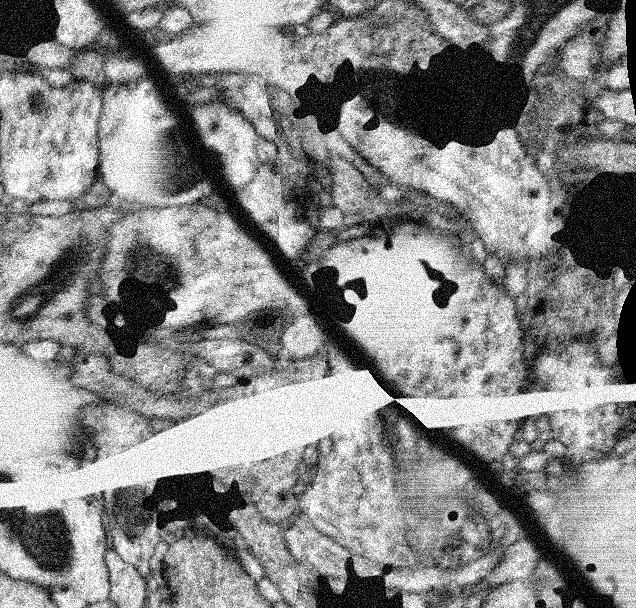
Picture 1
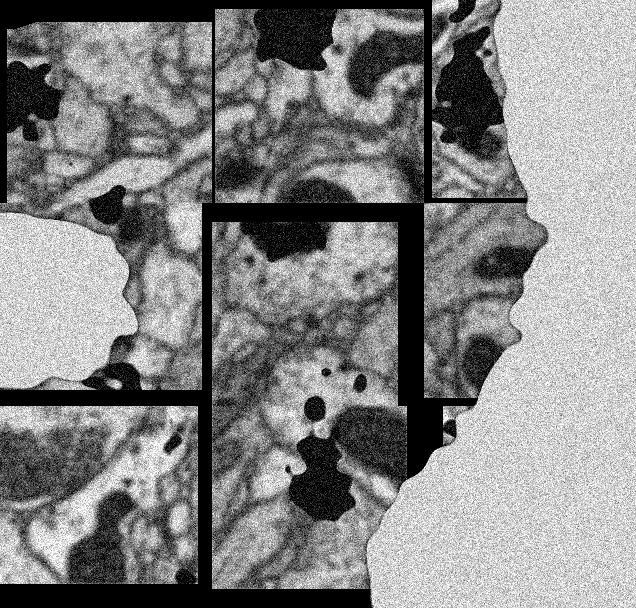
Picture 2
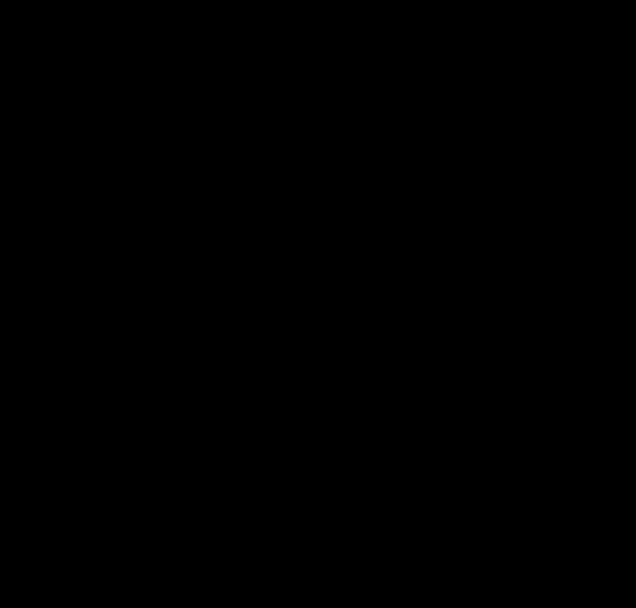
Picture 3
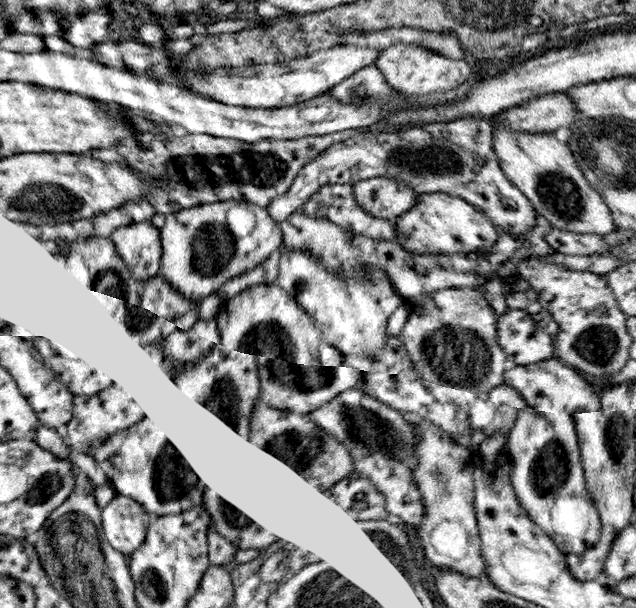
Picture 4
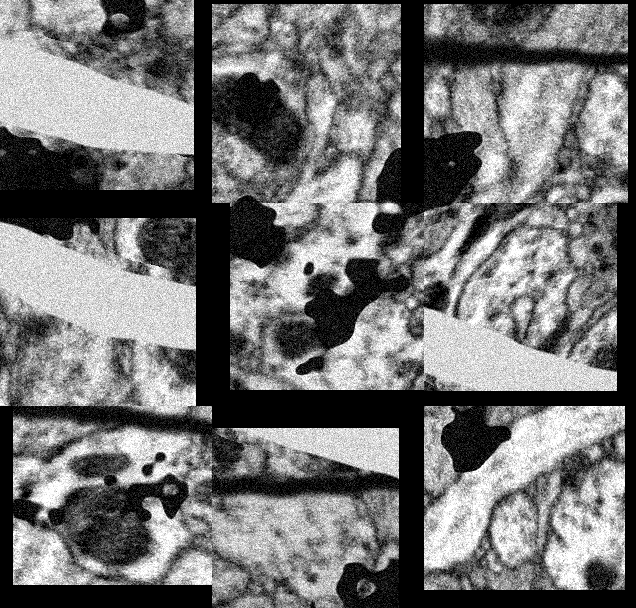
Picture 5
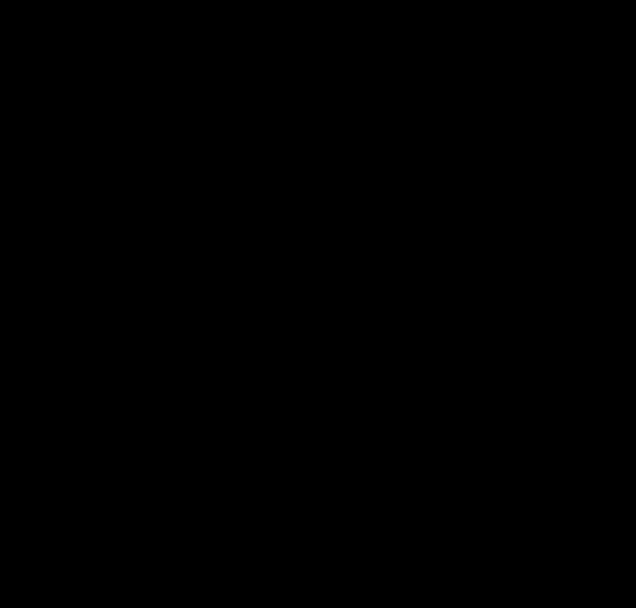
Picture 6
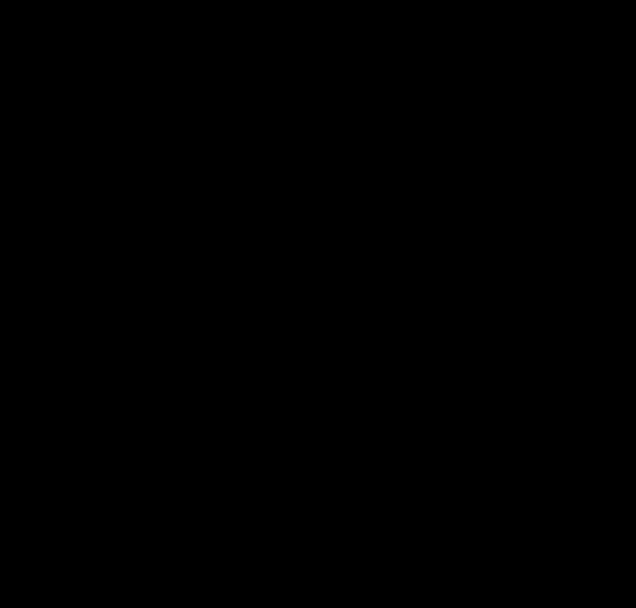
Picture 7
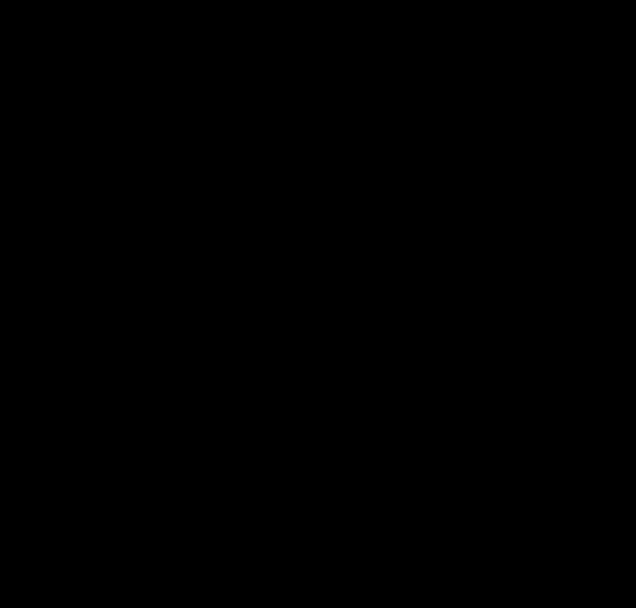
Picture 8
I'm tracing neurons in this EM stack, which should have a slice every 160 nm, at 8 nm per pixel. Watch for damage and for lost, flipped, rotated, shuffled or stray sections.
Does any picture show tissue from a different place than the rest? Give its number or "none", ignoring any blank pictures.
4

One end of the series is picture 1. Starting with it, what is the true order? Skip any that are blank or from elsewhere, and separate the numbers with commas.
1, 5, 2

